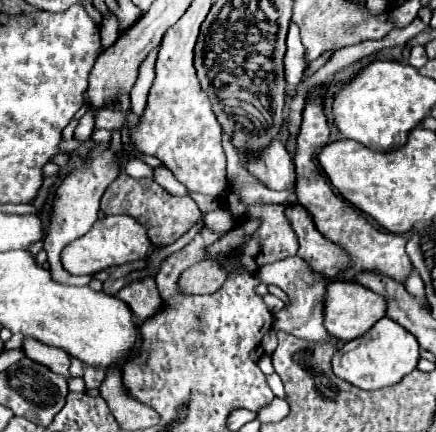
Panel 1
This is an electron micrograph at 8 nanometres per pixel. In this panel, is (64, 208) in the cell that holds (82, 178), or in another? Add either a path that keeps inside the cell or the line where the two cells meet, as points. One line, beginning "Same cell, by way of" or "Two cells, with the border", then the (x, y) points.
Same cell, by way of (80, 187)

